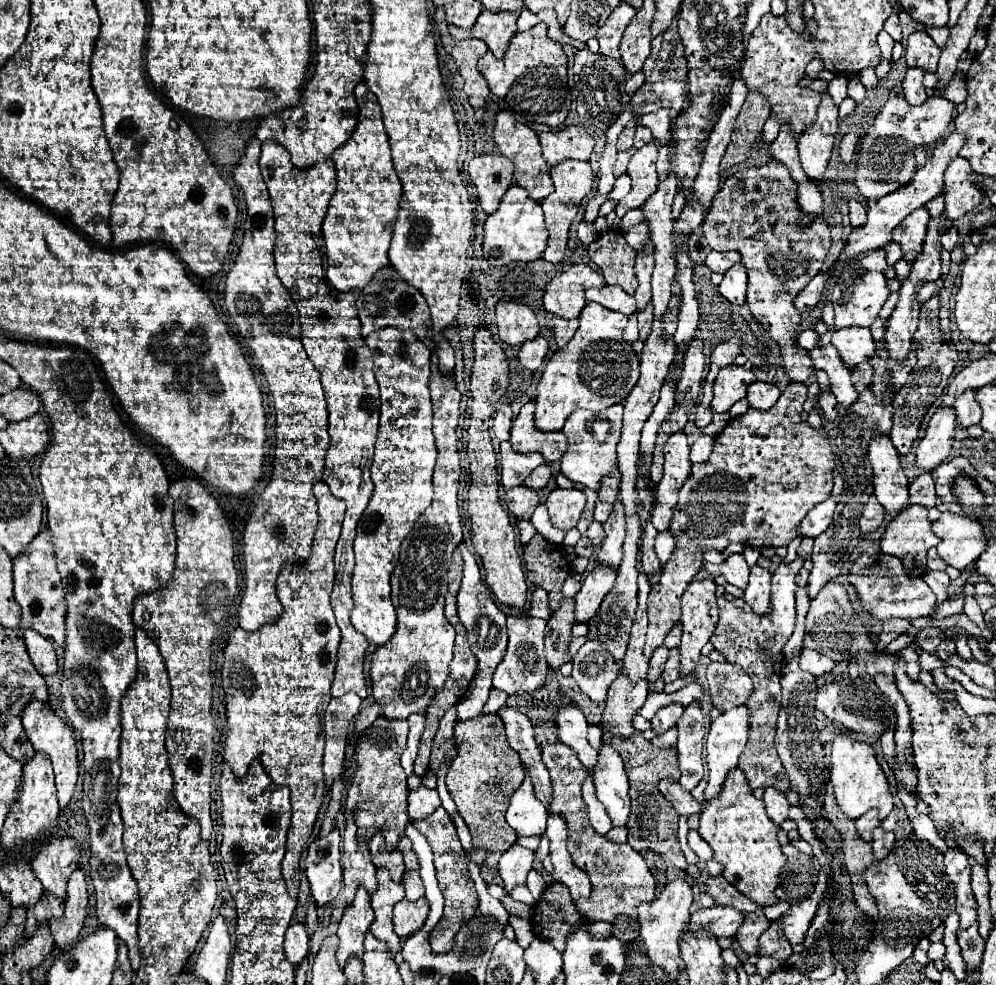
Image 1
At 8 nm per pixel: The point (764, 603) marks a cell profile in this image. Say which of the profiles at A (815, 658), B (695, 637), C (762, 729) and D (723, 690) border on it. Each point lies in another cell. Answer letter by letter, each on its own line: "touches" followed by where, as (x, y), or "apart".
A: apart
B: apart
C: touches (770, 597)
D: apart

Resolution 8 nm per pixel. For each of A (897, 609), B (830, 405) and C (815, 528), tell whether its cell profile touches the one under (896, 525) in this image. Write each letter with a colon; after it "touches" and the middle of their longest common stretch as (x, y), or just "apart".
A: touches (897, 558)
B: apart
C: apart

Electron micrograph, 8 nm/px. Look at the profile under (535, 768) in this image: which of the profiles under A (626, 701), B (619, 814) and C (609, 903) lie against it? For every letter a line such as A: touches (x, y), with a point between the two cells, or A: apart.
A: apart
B: apart
C: touches (549, 776)

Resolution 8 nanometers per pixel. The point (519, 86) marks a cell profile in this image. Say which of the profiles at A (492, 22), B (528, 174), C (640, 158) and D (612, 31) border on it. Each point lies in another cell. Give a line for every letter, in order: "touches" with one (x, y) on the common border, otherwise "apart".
A: touches (505, 49)
B: touches (514, 118)
C: apart
D: apart

